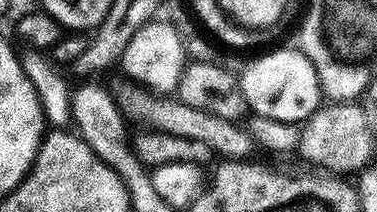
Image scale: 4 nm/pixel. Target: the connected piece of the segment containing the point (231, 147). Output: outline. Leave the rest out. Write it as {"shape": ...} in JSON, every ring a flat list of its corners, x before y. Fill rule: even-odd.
{"shape":[[139,90,130,91,126,96,121,96,120,106,123,116,131,120,139,119,139,124,149,125,151,128,172,133,176,137,188,137,192,141,204,141,208,149,215,156,226,161,246,161,256,151,256,139,249,130,246,131,233,119,216,117,212,113,204,113,202,109,192,109,192,105,184,105,177,97,157,97,152,93]]}

